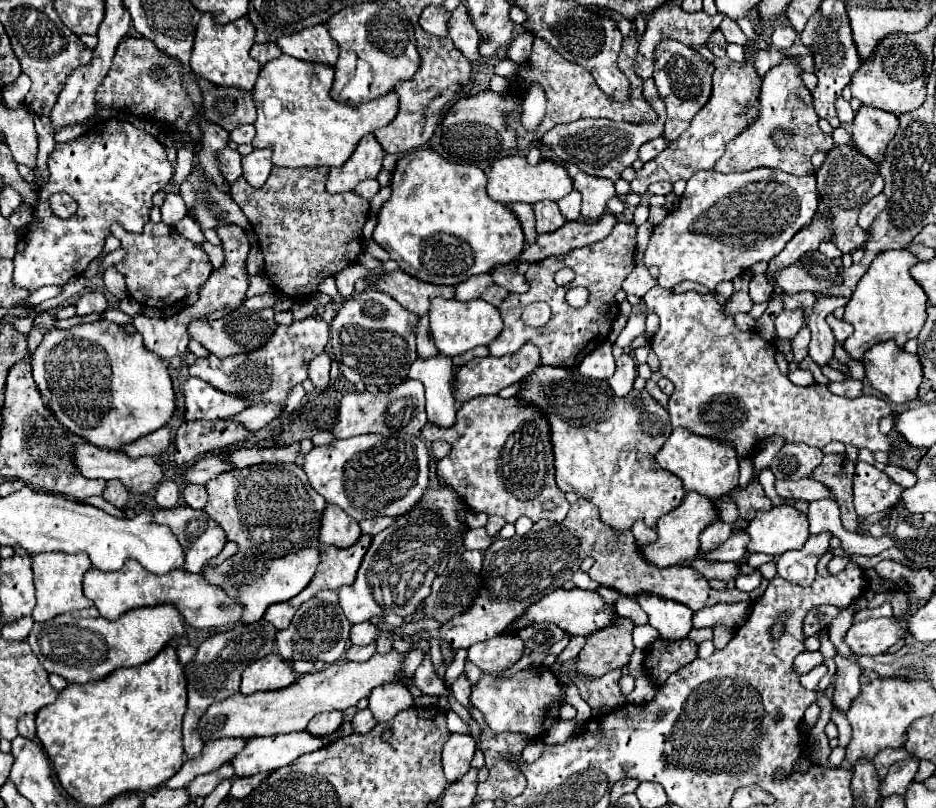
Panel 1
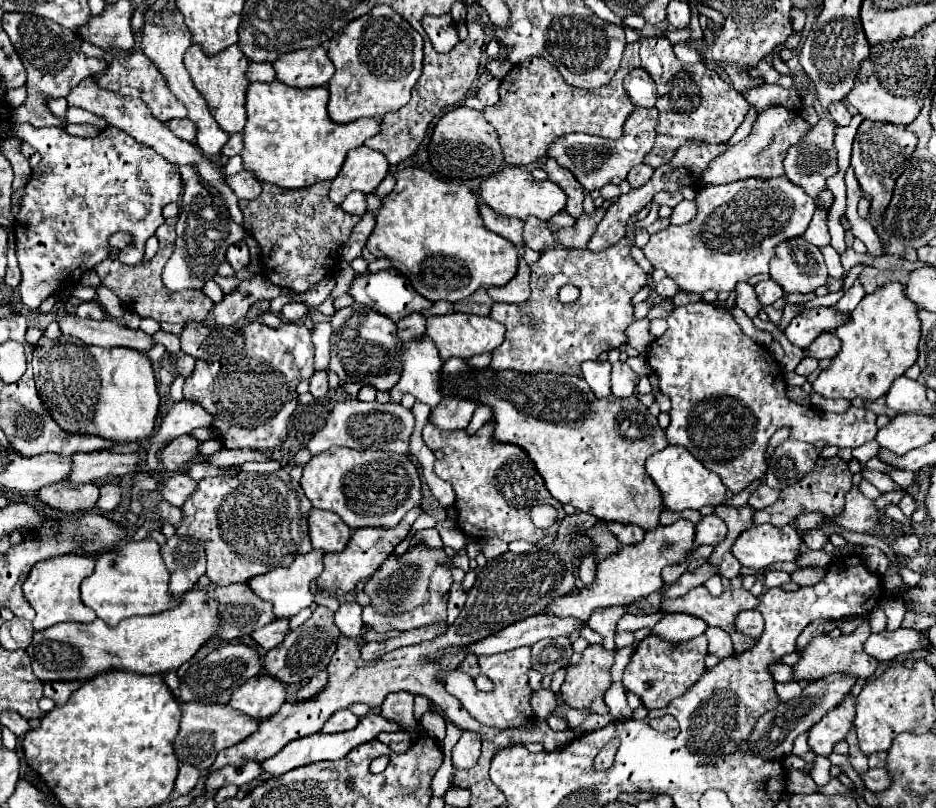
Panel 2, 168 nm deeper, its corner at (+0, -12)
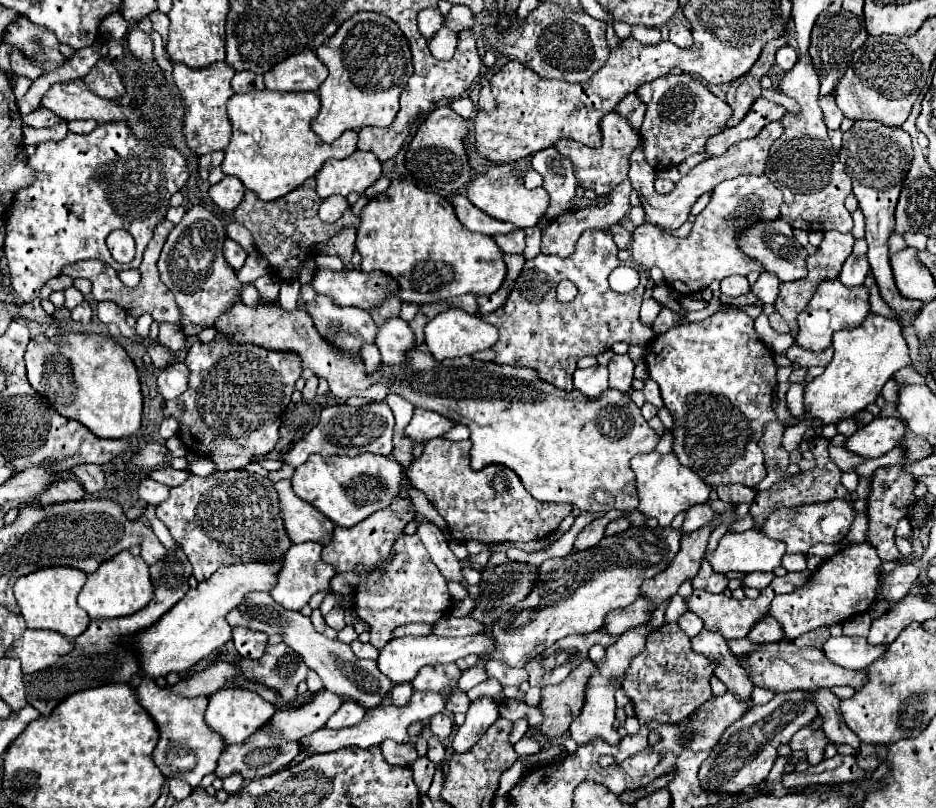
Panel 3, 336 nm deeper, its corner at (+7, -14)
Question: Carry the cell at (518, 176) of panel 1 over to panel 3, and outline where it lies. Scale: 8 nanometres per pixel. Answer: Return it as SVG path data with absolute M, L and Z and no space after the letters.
M510 164L492 166L492 168L488 168L488 172L484 172L482 176L478 176L468 186L468 198L474 202L474 206L478 206L488 216L498 218L498 220L508 220L508 222L516 224L518 228L536 226L538 220L544 216L548 204L550 204L548 192L544 188L528 190L524 186L524 182L522 182L520 172L514 170Z

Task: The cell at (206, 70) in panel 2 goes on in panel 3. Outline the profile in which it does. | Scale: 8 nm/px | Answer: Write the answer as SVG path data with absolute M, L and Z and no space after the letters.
M174 62L174 82L182 92L182 100L186 106L184 114L184 136L196 154L208 154L214 150L224 150L232 138L232 124L226 114L226 102L234 94L230 80L236 70L228 62L214 62L208 68L188 68L182 62Z

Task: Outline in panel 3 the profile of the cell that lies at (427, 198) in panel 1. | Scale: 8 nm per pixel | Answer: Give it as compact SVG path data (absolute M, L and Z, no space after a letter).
M392 180L388 190L374 196L364 206L364 210L360 214L356 250L362 256L360 268L364 272L382 270L382 272L390 274L398 282L398 286L400 286L398 296L404 302L428 304L428 302L440 302L444 298L462 296L468 292L472 292L476 296L484 296L484 294L496 292L506 278L504 254L492 238L466 230L460 224L460 220L456 218L452 204L444 196L440 196L436 192L420 190L418 186L414 186L412 182L406 182L406 180Z

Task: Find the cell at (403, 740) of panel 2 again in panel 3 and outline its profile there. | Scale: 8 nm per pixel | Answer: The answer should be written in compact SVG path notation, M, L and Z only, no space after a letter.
M384 740L380 744L380 750L382 750L386 762L388 764L396 764L396 766L400 766L400 764L402 766L410 766L418 758L416 748L410 742L408 744L398 744L394 740Z

